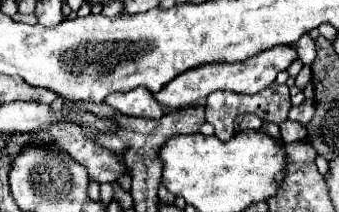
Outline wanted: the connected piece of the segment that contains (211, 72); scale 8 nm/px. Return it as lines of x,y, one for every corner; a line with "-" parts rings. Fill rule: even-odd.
286,44
282,48
270,48
270,52
260,52
258,56
244,60
242,64
204,64
202,68
192,68
190,72
178,76
178,80
172,80
170,84
166,84
166,88
162,88
162,92
158,92
154,96
162,106
176,110
176,108
188,108
194,102
204,104
208,94
212,94
216,90
256,94
256,92
268,88
276,80
276,74
286,70
296,58
298,58
298,52
294,50
294,46

